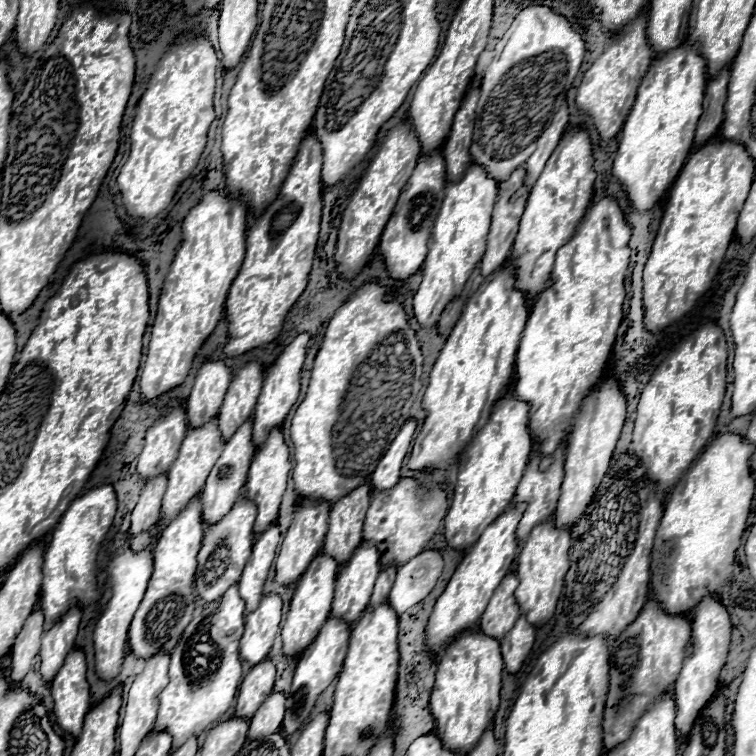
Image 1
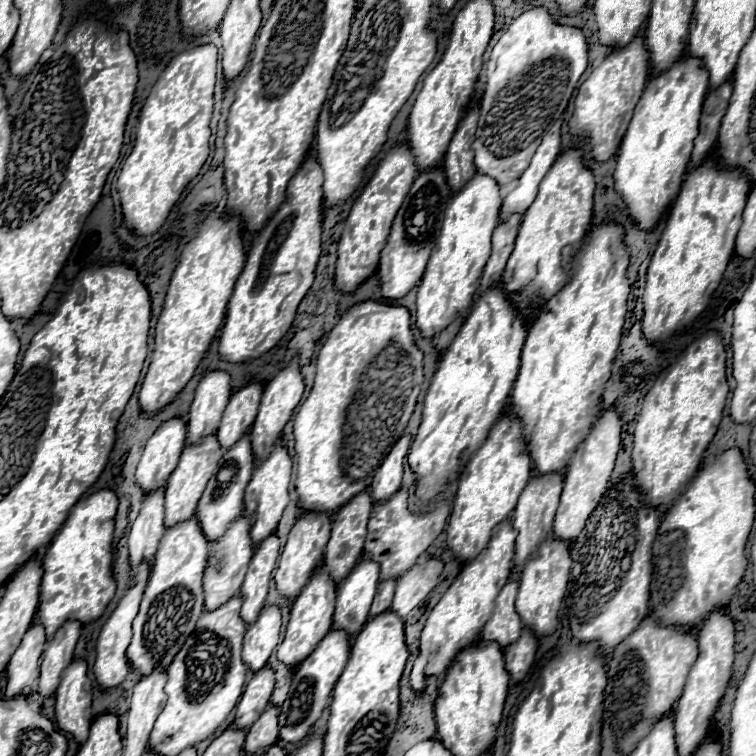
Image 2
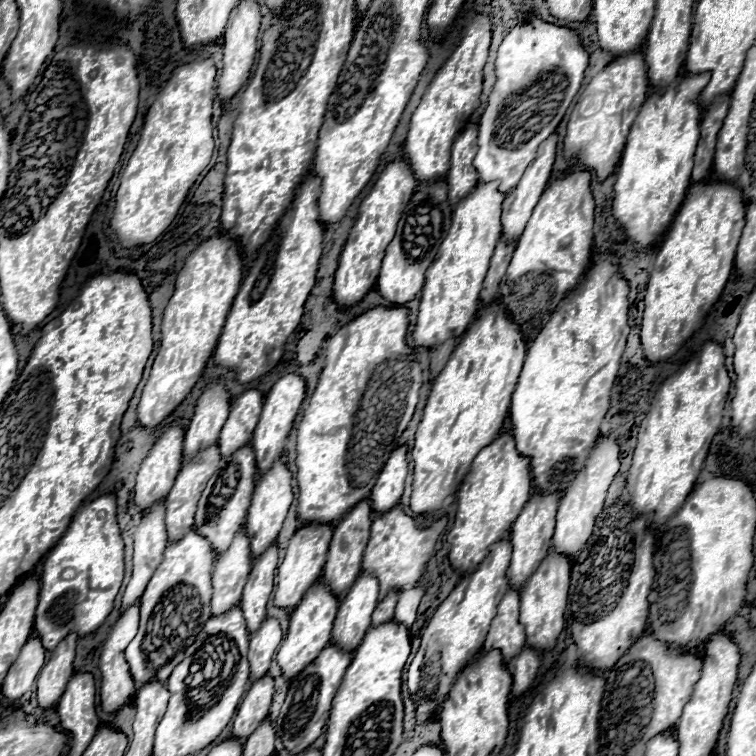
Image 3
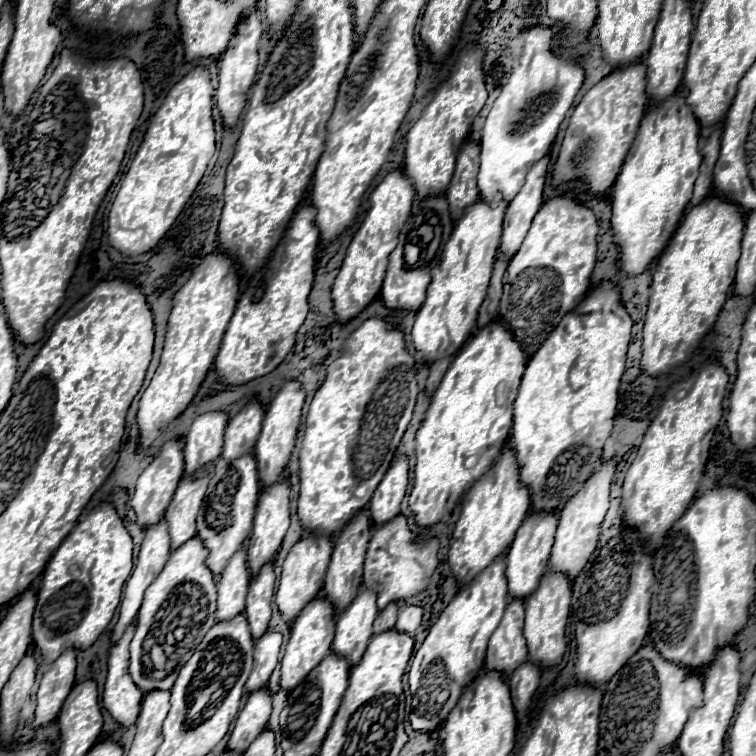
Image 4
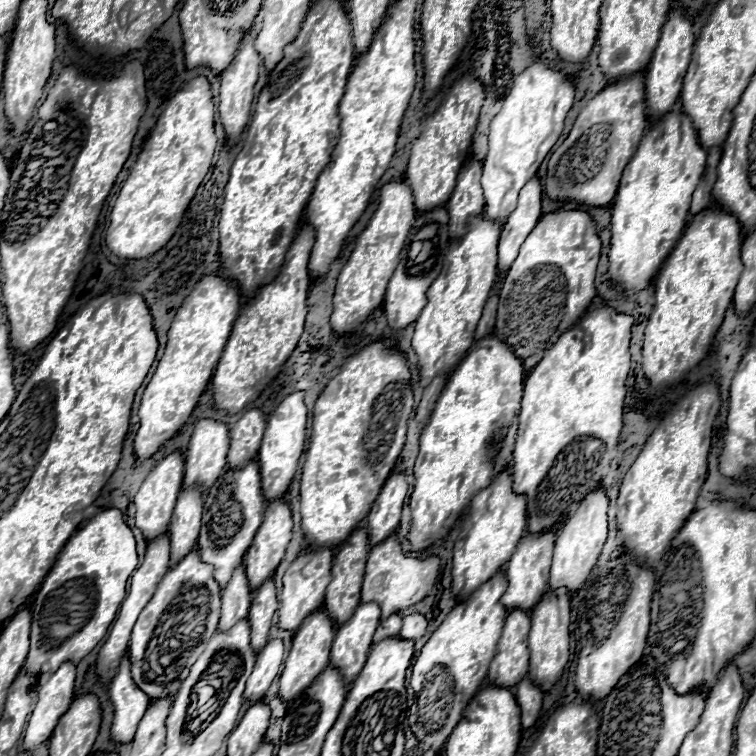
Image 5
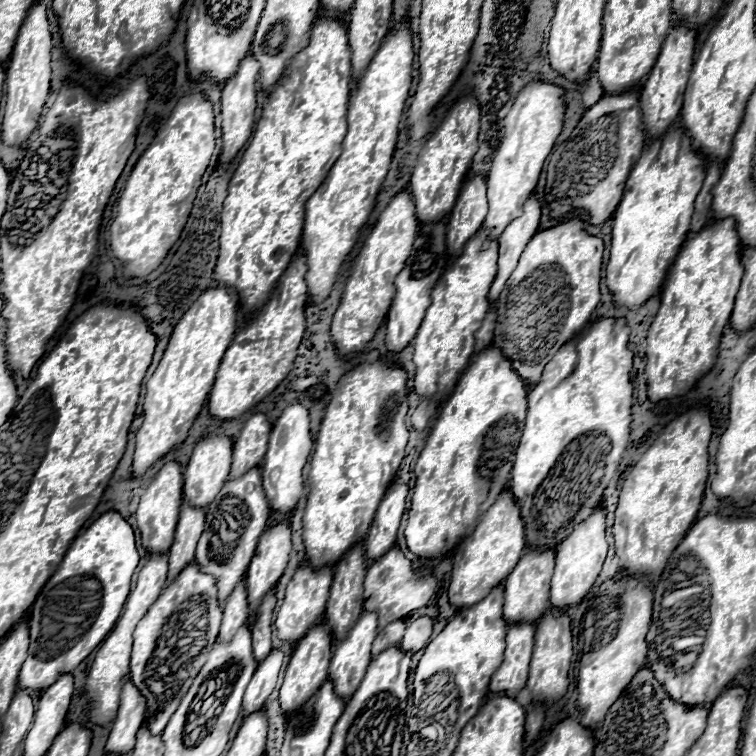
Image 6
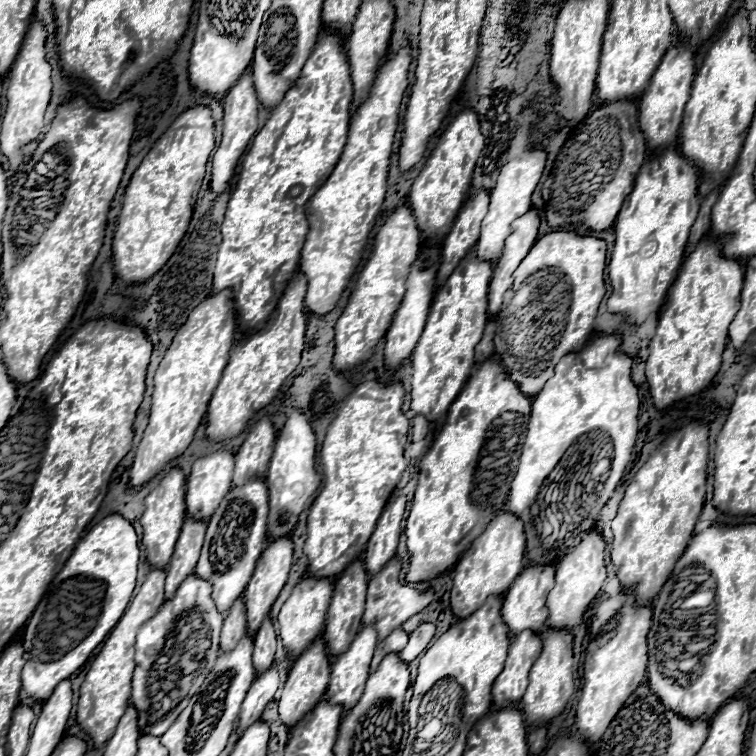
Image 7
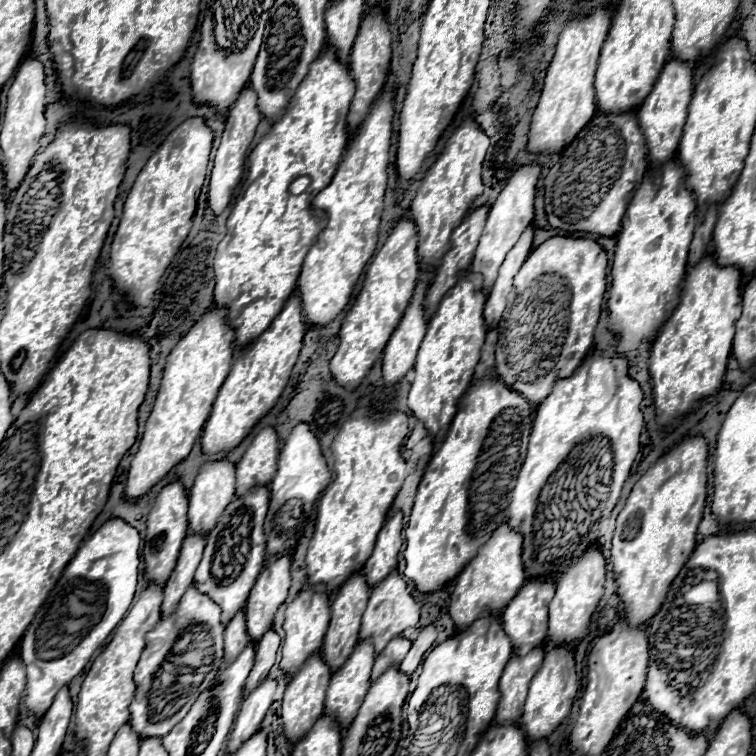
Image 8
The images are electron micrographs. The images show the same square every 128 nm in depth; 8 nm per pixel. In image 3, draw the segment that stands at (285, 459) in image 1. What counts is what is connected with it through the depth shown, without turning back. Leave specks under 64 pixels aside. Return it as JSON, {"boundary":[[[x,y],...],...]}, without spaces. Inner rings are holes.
{"boundary":[[[280,458],[272,464],[272,468],[260,476],[260,480],[254,486],[254,494],[252,494],[252,504],[248,508],[248,518],[246,518],[246,532],[250,536],[250,548],[252,548],[252,556],[260,556],[270,544],[276,542],[276,536],[284,524],[284,518],[288,514],[288,508],[294,500],[292,496],[292,474],[286,468],[286,462]]]}

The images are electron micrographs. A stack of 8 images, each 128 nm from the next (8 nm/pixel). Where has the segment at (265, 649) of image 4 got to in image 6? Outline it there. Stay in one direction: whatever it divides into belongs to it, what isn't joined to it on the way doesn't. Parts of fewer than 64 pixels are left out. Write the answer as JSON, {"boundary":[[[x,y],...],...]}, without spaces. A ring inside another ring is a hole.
{"boundary":[[[274,648],[256,668],[246,692],[244,692],[244,700],[242,700],[242,708],[244,714],[252,714],[254,710],[260,710],[266,702],[266,698],[272,694],[272,690],[276,688],[278,682],[278,672],[282,666],[282,658],[284,654]]]}

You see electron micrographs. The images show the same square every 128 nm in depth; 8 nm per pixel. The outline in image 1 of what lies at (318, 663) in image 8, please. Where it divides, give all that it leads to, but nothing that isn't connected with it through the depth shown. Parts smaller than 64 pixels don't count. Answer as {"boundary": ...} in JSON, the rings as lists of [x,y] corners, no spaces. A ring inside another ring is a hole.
{"boundary":[[[326,554],[316,556],[306,572],[300,576],[300,582],[296,586],[296,592],[290,602],[290,610],[286,616],[286,622],[282,626],[282,640],[284,640],[284,654],[296,656],[300,654],[316,636],[322,624],[326,622],[330,614],[330,602],[334,598],[334,580],[338,574],[338,562]]]}

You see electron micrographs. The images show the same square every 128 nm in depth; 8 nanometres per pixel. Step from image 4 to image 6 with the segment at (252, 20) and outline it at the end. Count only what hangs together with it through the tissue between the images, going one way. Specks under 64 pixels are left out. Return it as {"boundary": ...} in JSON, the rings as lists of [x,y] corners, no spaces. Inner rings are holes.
{"boundary":[[[248,54],[242,58],[236,74],[226,80],[226,86],[222,90],[222,154],[220,154],[220,166],[228,166],[230,160],[238,154],[238,150],[246,144],[246,140],[252,134],[254,126],[254,110],[256,110],[256,76],[258,76],[258,60]]]}

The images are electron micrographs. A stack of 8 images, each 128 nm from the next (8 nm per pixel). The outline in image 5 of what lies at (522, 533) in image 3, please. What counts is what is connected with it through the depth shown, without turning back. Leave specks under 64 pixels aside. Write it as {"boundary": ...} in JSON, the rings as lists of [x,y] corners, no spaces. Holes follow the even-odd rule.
{"boundary":[[[552,530],[548,532],[538,532],[538,534],[526,534],[520,538],[512,558],[508,560],[506,566],[506,578],[508,578],[508,590],[502,596],[502,604],[508,610],[532,610],[534,602],[542,598],[542,594],[548,588],[548,572],[550,572],[550,562],[552,562],[552,550],[554,550],[554,538],[556,534]]]}

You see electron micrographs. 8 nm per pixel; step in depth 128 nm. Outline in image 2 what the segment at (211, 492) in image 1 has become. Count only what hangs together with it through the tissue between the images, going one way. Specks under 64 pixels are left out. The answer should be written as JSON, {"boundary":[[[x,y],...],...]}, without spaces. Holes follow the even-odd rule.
{"boundary":[[[244,434],[232,448],[226,450],[226,454],[222,456],[220,460],[220,468],[218,472],[214,472],[214,476],[210,478],[200,502],[198,502],[198,508],[196,508],[196,516],[200,520],[200,526],[202,526],[202,532],[206,534],[208,540],[216,540],[220,538],[228,524],[238,518],[242,512],[244,512],[244,488],[246,488],[246,482],[250,482],[250,474],[254,470],[254,454],[252,454],[252,448],[250,448],[250,436]]]}

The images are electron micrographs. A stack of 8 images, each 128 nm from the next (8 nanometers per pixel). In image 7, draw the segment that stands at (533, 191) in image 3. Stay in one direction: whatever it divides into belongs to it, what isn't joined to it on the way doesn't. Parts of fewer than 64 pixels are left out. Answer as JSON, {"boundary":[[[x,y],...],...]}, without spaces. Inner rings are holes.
{"boundary":[[[530,208],[524,216],[520,216],[512,222],[512,234],[504,242],[502,258],[496,264],[494,276],[490,282],[490,292],[488,292],[488,302],[490,302],[488,314],[490,316],[498,314],[500,306],[502,306],[502,296],[512,286],[512,272],[518,268],[522,258],[534,246],[534,242],[538,238],[538,224],[540,224],[540,218],[538,218],[536,208]]]}

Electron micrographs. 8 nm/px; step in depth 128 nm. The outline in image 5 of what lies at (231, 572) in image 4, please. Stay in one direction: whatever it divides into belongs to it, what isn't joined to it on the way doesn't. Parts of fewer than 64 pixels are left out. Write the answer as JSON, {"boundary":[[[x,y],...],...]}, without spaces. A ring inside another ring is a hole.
{"boundary":[[[240,564],[222,590],[222,614],[218,630],[230,630],[230,626],[234,626],[238,620],[244,620],[248,616],[250,600],[248,578],[244,574],[244,564]]]}

